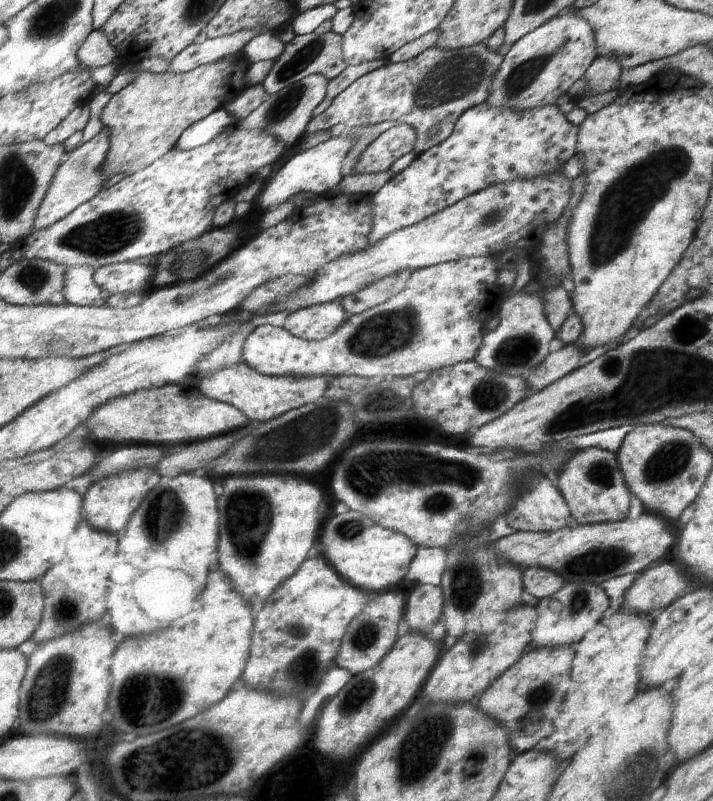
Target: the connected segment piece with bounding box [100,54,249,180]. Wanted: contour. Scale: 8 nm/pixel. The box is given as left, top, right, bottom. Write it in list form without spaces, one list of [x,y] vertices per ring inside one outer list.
[[[237,54],[213,63],[200,65],[185,73],[140,71],[123,91],[116,93],[111,98],[101,114],[103,123],[111,129],[112,152],[107,156],[105,166],[100,172],[107,176],[107,180],[120,172],[133,175],[164,158],[188,127],[194,126],[199,120],[210,115],[211,112],[219,109],[246,89],[242,77],[248,67],[249,64],[244,55]]]

